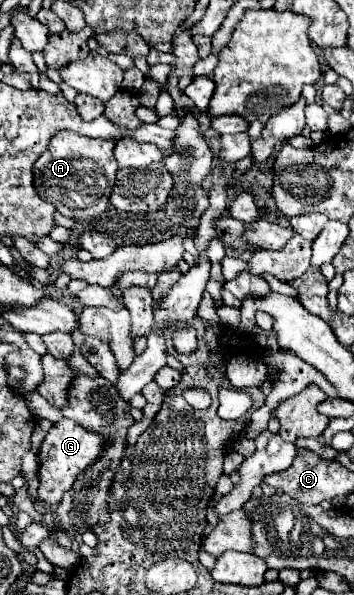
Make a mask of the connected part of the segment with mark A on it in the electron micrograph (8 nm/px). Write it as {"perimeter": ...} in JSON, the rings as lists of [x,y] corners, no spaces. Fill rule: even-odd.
{"perimeter":[[[58,132],[50,140],[46,152],[34,164],[34,184],[38,194],[52,202],[64,216],[76,220],[92,220],[108,208],[108,196],[114,186],[116,168],[118,164],[114,162],[112,142],[84,138],[72,132]]]}

